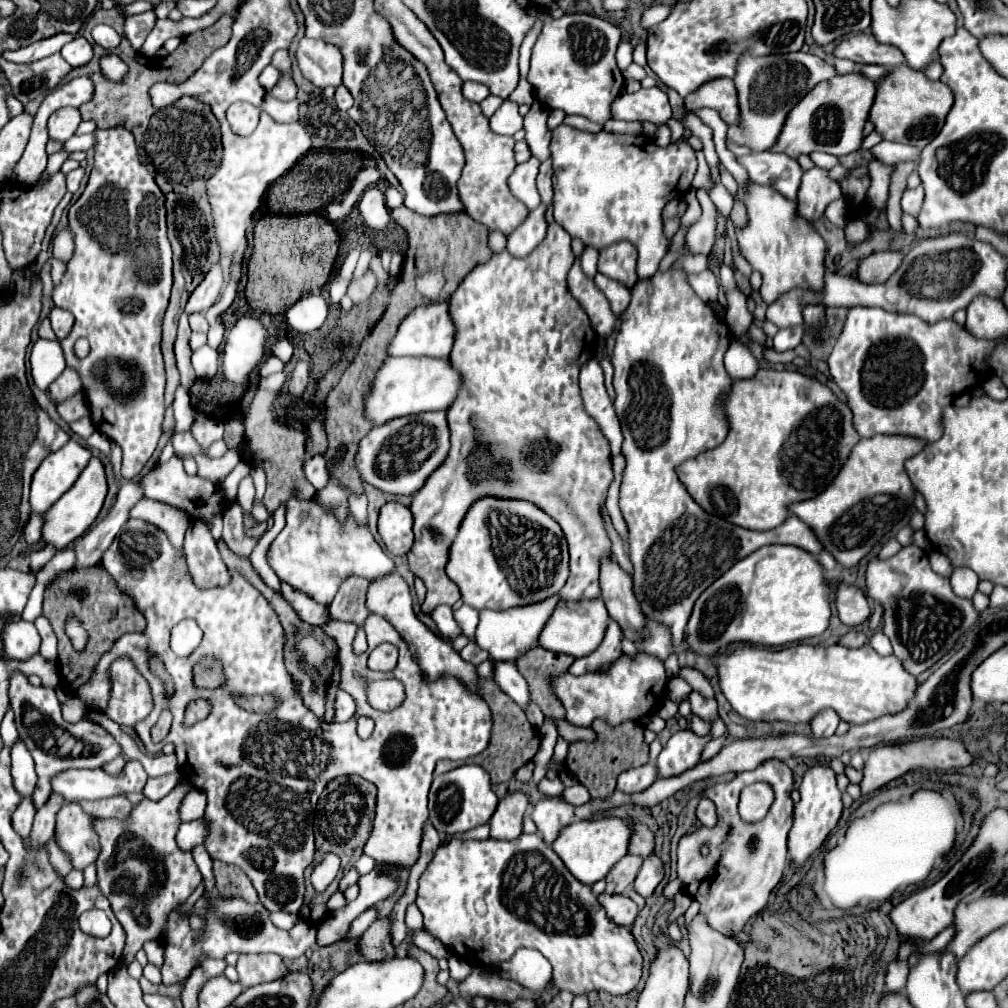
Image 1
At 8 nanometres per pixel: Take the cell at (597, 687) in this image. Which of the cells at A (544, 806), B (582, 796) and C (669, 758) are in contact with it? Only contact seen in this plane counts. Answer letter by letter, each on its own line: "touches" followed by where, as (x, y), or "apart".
A: apart
B: apart
C: apart

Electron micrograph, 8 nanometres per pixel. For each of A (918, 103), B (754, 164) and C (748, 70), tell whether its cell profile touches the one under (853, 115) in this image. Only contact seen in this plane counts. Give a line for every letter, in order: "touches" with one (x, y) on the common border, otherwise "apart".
A: touches (872, 101)
B: touches (783, 153)
C: touches (795, 105)

